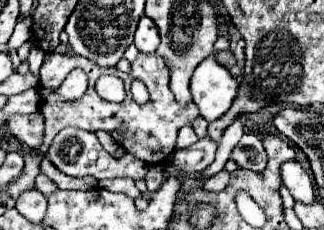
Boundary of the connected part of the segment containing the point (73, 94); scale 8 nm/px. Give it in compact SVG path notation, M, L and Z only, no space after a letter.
M73 70L65 82L57 88L57 94L63 100L79 100L87 90L87 76L83 70Z

